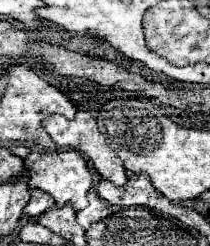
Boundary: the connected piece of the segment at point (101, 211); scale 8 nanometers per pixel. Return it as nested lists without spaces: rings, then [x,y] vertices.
[[[94,189],[88,193],[88,201],[90,201],[88,207],[76,213],[76,221],[84,229],[90,229],[92,223],[96,223],[112,213],[112,205],[108,201],[102,201],[102,197],[98,197]]]

